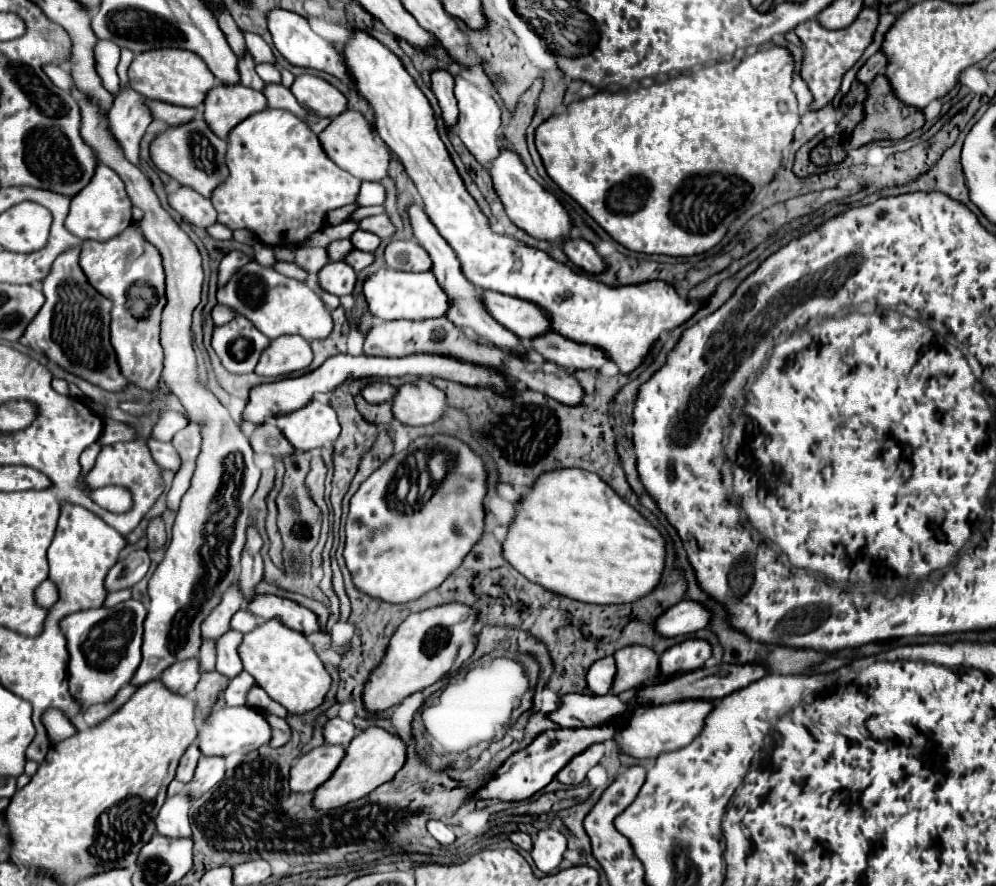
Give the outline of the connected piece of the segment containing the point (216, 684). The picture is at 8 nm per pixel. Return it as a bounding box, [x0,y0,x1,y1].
[197,672,229,710]

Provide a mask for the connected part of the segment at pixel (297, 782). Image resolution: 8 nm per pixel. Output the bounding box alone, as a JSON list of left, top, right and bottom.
[289,744,345,792]

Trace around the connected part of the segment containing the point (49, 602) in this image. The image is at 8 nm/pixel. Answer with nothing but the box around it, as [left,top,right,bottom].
[35,580,57,608]

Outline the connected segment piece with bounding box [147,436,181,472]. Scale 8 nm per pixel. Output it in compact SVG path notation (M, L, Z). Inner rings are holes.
M149 436L149 438L147 438L147 446L149 446L149 452L151 452L153 460L155 460L161 468L173 470L173 472L179 470L181 460L179 460L179 456L177 456L177 452L175 452L175 448L173 448L171 444L161 442L161 440Z

